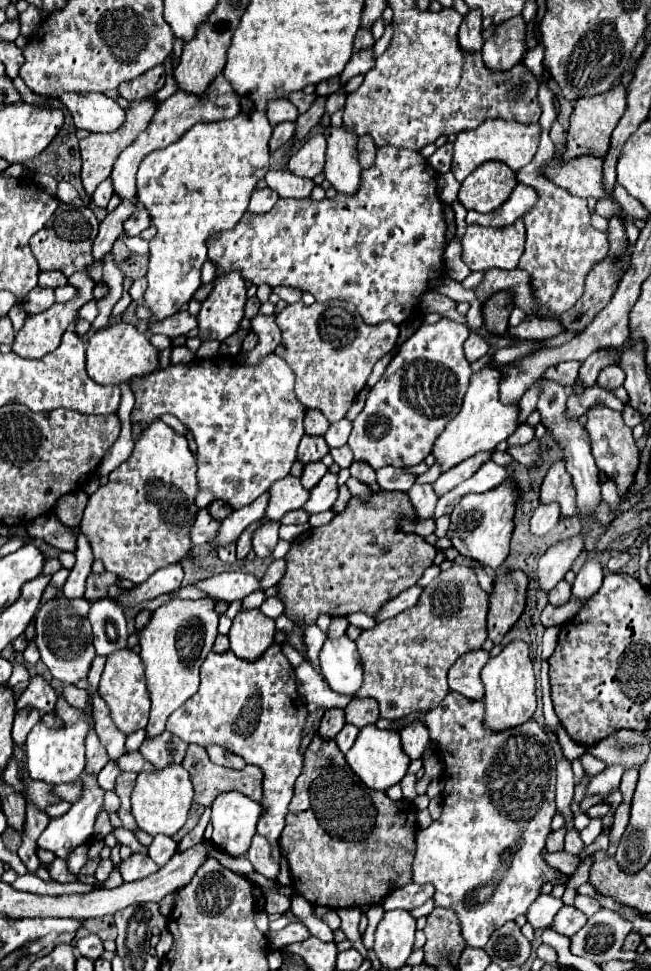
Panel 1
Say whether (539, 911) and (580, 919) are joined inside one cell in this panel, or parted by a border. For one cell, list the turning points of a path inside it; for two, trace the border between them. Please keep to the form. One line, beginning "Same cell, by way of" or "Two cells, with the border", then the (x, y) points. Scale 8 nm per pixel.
Two cells, with the border (551, 926), (553, 924), (554, 918), (557, 916), (557, 913), (564, 907), (564, 905)

